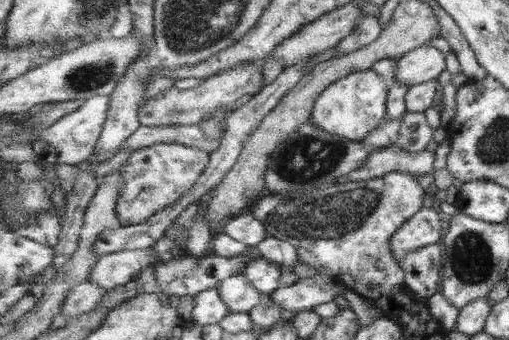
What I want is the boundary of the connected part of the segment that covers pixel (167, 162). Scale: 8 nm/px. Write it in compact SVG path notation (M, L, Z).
M181 143L154 144L134 151L118 169L122 171L124 177L122 196L118 198L116 206L118 219L124 227L129 227L146 222L158 214L158 211L170 207L194 187L208 168L210 161L211 156L208 152Z

